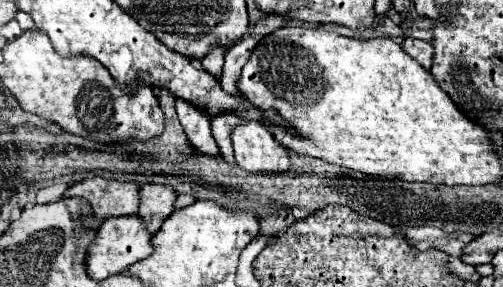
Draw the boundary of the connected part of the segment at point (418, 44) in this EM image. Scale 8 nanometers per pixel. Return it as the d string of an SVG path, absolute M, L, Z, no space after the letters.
M404 38L402 48L410 58L414 58L418 64L422 64L426 70L430 70L432 56L434 56L434 46L430 42L416 40L416 38Z

